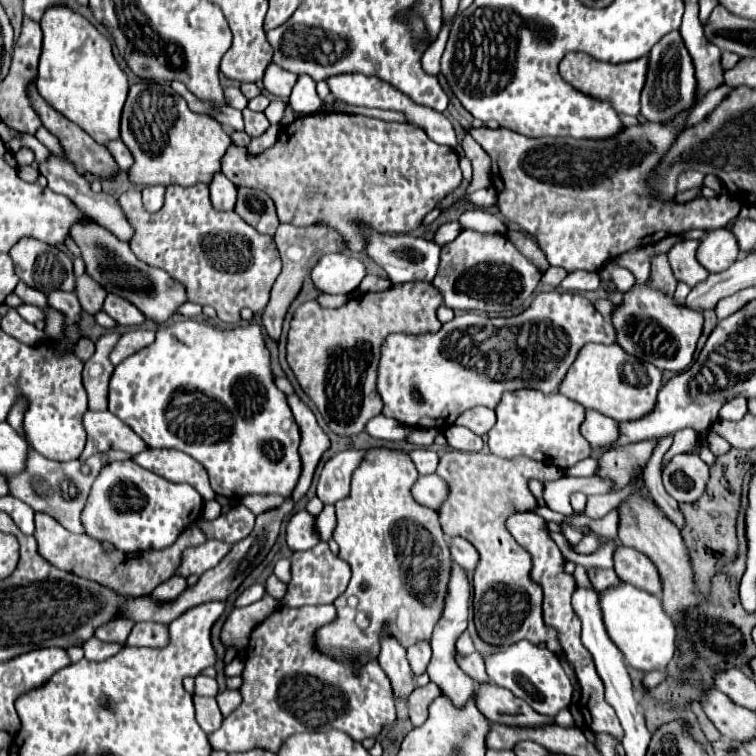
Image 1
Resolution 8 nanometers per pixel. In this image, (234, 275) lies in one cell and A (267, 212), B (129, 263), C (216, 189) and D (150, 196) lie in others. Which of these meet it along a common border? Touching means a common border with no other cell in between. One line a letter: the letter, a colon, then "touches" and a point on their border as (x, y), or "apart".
A: touches (251, 225)
B: touches (161, 269)
C: touches (213, 204)
D: touches (158, 209)

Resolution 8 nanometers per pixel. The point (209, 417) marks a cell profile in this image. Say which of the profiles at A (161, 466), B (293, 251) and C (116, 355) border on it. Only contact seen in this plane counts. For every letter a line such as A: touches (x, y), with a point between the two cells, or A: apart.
A: touches (190, 458)
B: touches (262, 330)
C: touches (137, 351)

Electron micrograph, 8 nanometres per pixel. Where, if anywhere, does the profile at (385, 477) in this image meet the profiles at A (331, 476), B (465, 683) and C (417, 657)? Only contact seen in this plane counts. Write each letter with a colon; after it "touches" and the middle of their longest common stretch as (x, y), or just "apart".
A: touches (352, 478)
B: touches (444, 602)
C: touches (418, 642)

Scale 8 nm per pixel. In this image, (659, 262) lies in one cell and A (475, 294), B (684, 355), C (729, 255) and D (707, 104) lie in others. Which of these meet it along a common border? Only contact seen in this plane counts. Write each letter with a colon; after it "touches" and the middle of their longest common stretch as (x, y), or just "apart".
A: apart
B: touches (650, 276)
C: apart
D: apart

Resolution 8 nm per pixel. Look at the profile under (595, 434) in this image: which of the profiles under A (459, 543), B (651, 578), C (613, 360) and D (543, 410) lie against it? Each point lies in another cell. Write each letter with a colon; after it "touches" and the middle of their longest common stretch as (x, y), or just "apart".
A: apart
B: apart
C: touches (603, 413)
D: touches (581, 433)

